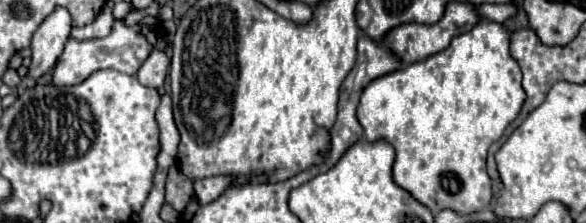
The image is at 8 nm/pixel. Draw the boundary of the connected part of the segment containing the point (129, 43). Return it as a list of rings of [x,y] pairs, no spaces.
[[[145,16],[135,26],[125,26],[123,20],[115,20],[113,28],[111,28],[111,34],[105,36],[105,38],[93,38],[93,40],[73,40],[73,38],[69,38],[63,54],[59,56],[59,60],[55,64],[53,84],[55,86],[75,86],[75,84],[83,82],[95,70],[103,70],[103,68],[113,68],[113,70],[119,70],[119,72],[125,72],[125,74],[137,74],[141,64],[153,52],[153,44],[149,44],[145,34],[143,34],[143,26],[149,26],[149,24],[161,24],[161,20],[155,18],[155,16]]]

